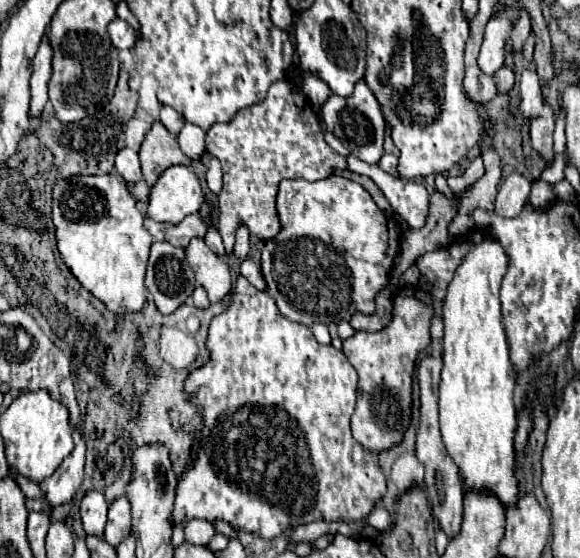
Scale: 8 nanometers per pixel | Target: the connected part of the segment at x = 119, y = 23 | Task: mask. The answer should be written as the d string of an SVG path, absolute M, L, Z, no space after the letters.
M116 17L107 27L109 31L109 37L111 37L111 43L117 47L117 49L131 49L135 45L135 29L129 25L129 23Z

